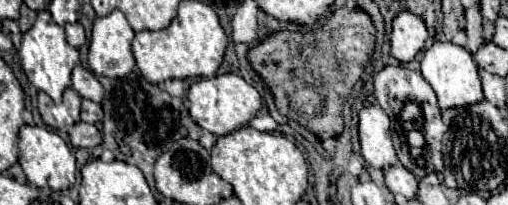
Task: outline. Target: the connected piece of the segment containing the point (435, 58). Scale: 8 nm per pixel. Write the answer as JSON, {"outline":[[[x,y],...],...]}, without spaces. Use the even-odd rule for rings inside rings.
{"outline":[[[435,41],[421,59],[421,73],[425,81],[433,87],[439,107],[449,109],[449,107],[463,107],[463,105],[473,105],[483,101],[483,89],[477,73],[477,63],[473,61],[473,55],[467,53],[463,47],[455,43],[443,43]]]}

